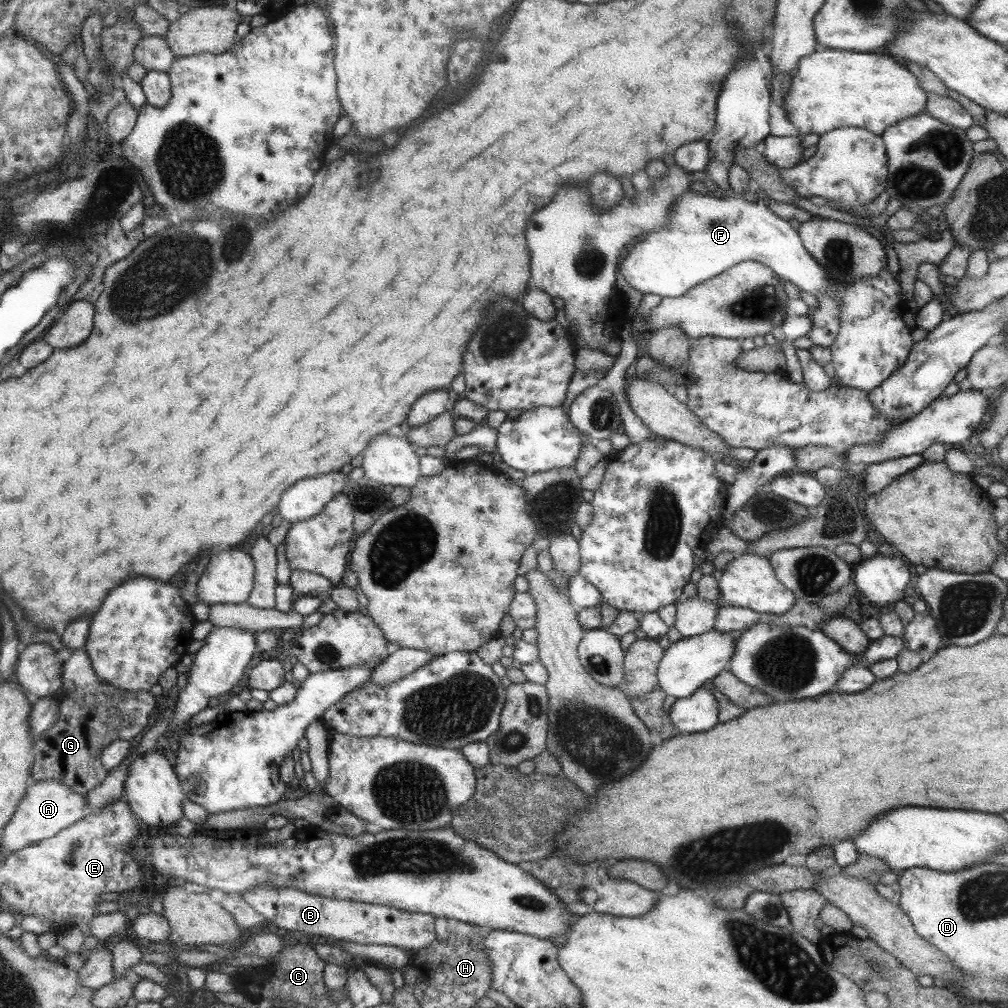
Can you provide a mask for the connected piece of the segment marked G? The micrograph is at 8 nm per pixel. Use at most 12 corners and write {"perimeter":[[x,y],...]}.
{"perimeter":[[85,648],[63,666],[60,720],[34,738],[33,778],[85,795],[155,700],[101,681]]}

